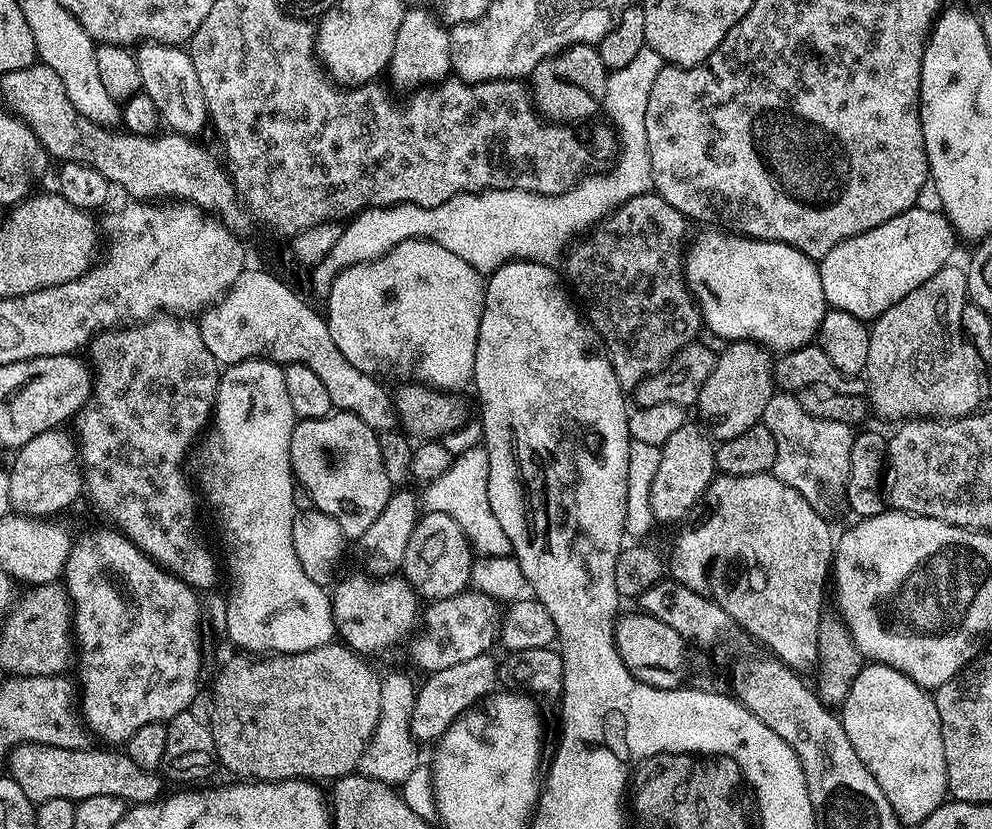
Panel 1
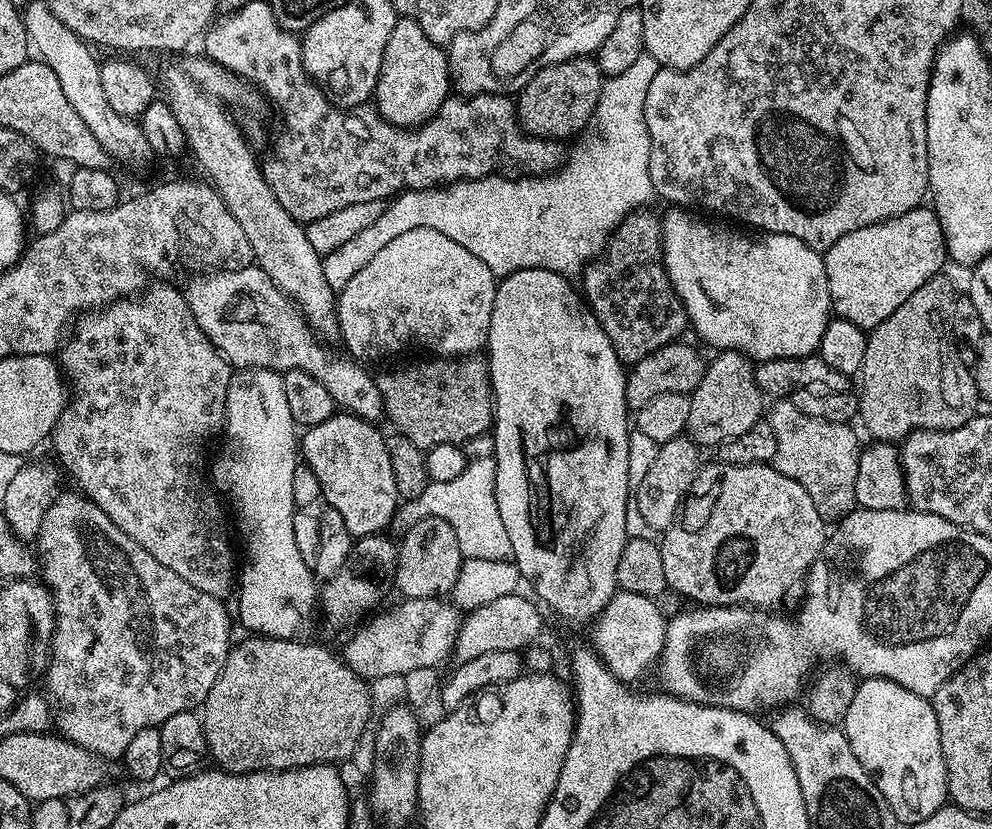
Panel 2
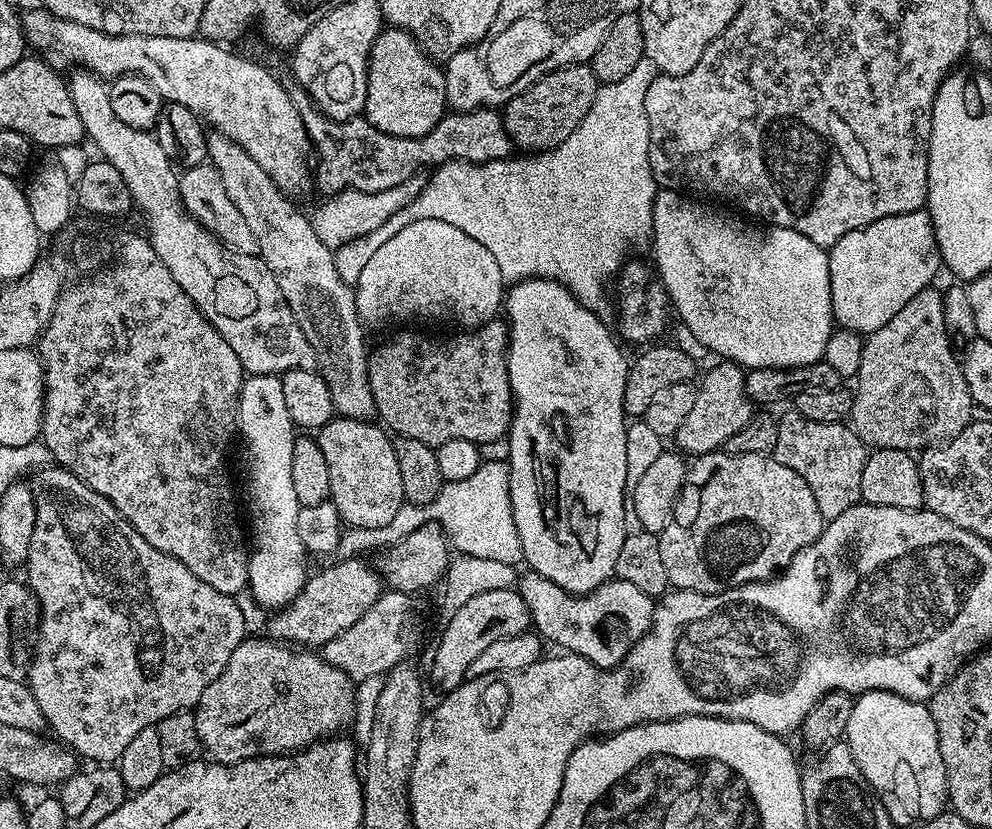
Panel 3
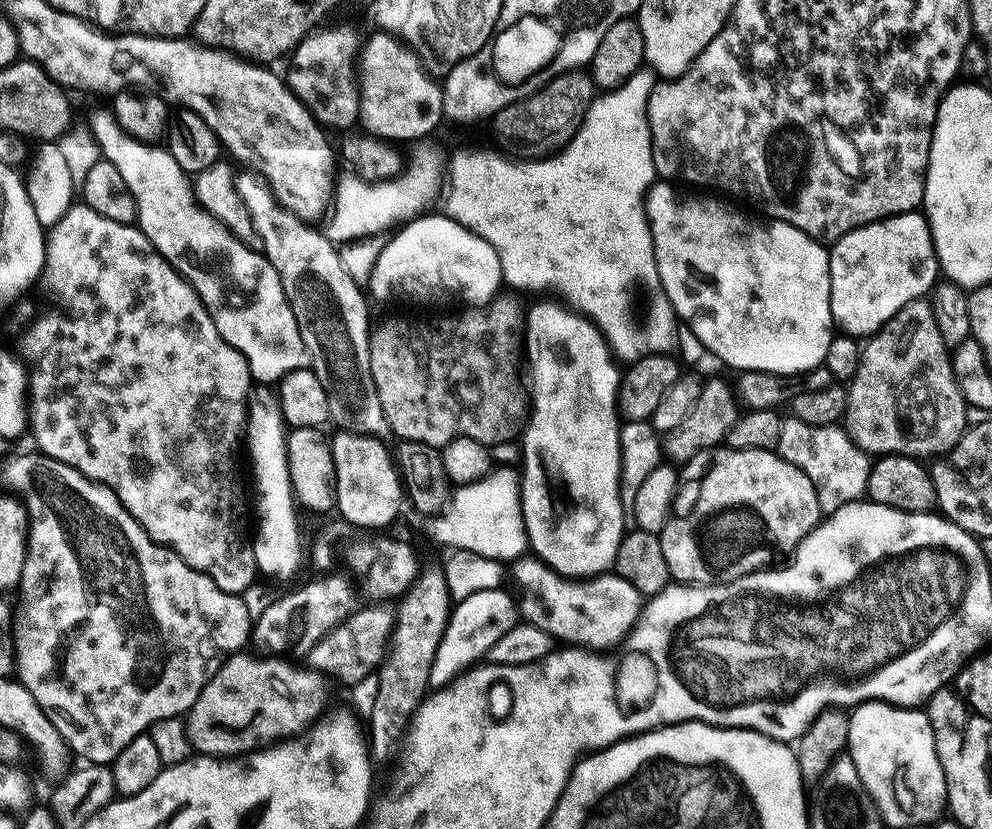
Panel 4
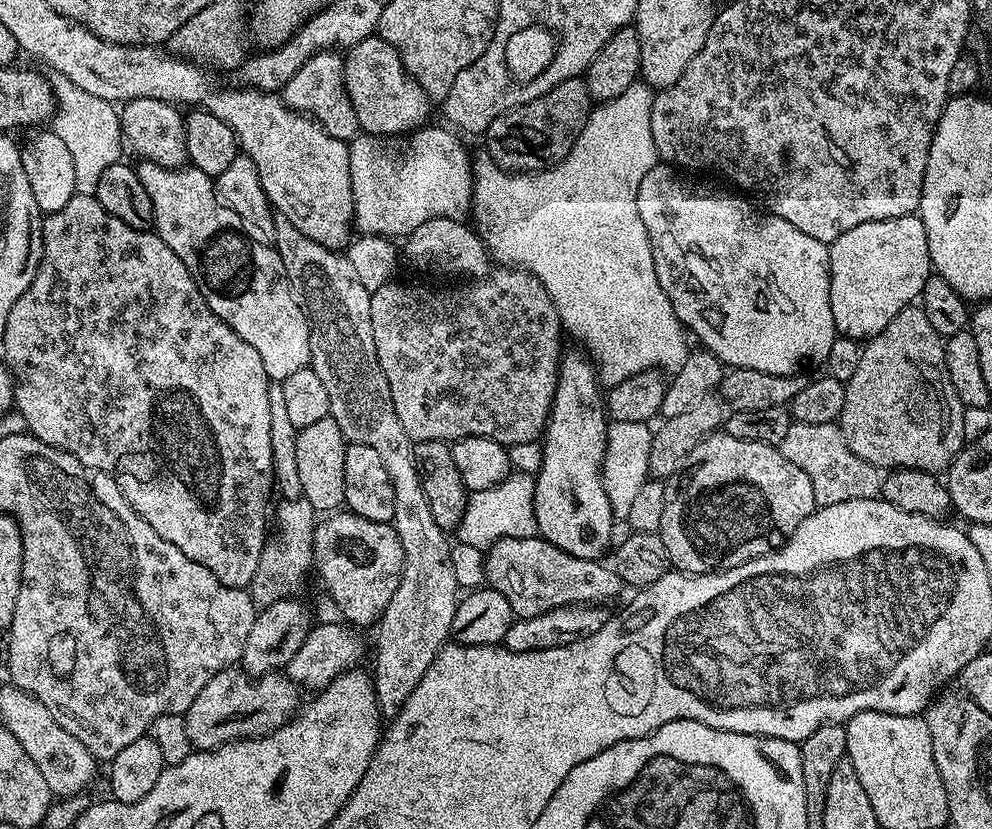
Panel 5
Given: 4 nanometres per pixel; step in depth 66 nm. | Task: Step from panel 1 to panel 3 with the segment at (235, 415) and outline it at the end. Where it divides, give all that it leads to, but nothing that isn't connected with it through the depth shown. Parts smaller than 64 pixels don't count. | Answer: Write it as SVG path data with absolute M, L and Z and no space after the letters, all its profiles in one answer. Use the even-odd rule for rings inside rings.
M253 376L247 377L240 388L239 406L237 408L239 439L244 439L248 447L248 492L252 501L248 508L252 511L252 532L250 528L250 555L248 558L248 588L252 596L264 608L283 610L288 603L304 589L306 571L304 557L306 551L298 536L297 519L301 508L294 494L294 483L291 477L292 445L294 425L286 409L280 377Z

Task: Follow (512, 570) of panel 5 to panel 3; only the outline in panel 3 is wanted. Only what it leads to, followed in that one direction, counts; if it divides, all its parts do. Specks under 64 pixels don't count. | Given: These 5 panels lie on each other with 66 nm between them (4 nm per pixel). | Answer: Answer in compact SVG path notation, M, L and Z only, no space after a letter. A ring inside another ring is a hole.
M528 570L519 577L518 591L528 607L528 618L531 627L545 641L557 644L557 649L565 653L586 658L597 668L611 670L623 662L628 656L628 649L639 642L648 632L652 625L652 614L654 611L653 597L642 594L642 590L630 582L622 582L618 579L610 579L604 584L599 584L593 592L583 594L569 594L563 592L554 582L542 578L538 573Z

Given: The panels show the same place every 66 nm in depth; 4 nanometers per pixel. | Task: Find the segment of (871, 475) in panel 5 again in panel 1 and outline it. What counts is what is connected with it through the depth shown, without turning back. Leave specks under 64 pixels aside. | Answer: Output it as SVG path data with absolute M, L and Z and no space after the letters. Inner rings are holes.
M782 391L766 402L762 422L774 434L774 442L778 442L778 458L774 458L772 475L798 490L823 520L832 522L835 516L847 513L853 425L814 418L802 410L795 394Z

